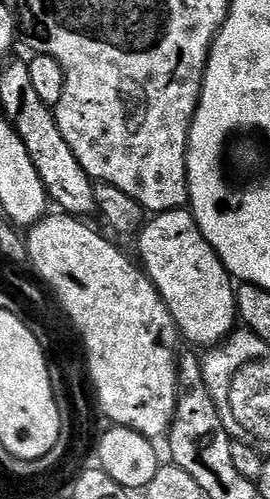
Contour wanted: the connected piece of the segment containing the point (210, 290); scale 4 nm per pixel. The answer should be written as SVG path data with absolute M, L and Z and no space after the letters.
M188 208L172 209L166 213L150 216L136 241L137 249L141 252L140 264L157 288L157 293L163 299L167 311L171 311L178 334L184 340L186 337L193 345L212 347L221 344L230 333L234 332L239 321L234 278L225 270L225 264L221 262L211 243L207 243L203 231L199 231L199 223Z

